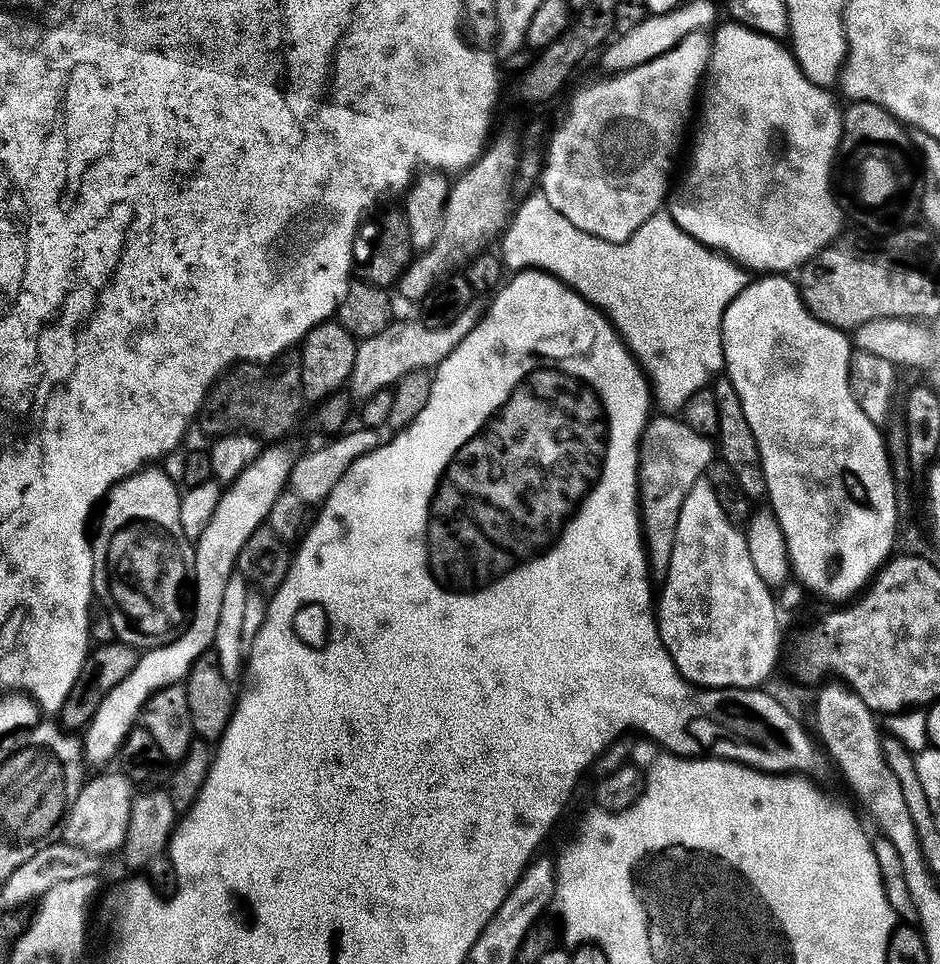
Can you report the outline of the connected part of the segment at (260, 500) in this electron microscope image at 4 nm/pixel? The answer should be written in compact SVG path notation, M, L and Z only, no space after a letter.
M270 444L261 449L255 460L233 479L221 493L214 515L194 542L193 607L191 619L214 622L222 610L223 591L235 573L237 556L247 538L268 519L272 505L289 483L294 463L293 453L284 444Z

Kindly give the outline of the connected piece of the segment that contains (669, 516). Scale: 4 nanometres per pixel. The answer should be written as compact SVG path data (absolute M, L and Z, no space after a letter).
M658 414L649 419L640 441L637 481L640 485L641 525L648 549L649 569L655 577L662 578L668 572L682 502L694 482L707 473L715 456L713 441L691 430L683 419L670 414Z

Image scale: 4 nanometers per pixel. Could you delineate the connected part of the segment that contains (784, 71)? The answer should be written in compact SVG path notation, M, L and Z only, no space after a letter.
M717 23L710 36L708 70L706 83L702 88L704 109L701 112L699 109L698 112L700 129L696 132L696 145L693 146L692 157L688 160L688 173L681 180L679 177L678 183L671 189L666 201L666 211L672 215L678 227L686 230L686 234L690 234L690 238L702 242L716 252L723 252L728 259L736 261L741 268L751 270L756 274L788 274L791 273L791 268L799 269L811 256L816 256L841 235L842 209L834 195L834 165L838 159L840 147L842 112L839 107L836 109L831 96L833 93L829 89L819 88L814 82L810 82L810 78L802 74L802 70L796 64L796 57L785 45L784 48L780 45L783 43L773 36L755 32L745 24L727 23Z

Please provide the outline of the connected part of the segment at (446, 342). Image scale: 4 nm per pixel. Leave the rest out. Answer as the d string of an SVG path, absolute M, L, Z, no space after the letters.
M473 302L450 322L441 328L431 328L420 323L419 319L412 320L397 319L388 328L382 330L372 337L361 339L357 346L357 357L354 358L353 372L350 379L350 387L357 398L372 396L378 390L395 386L404 375L411 371L422 371L424 369L435 369L450 353L474 330L474 326L480 321L486 311L485 305Z

